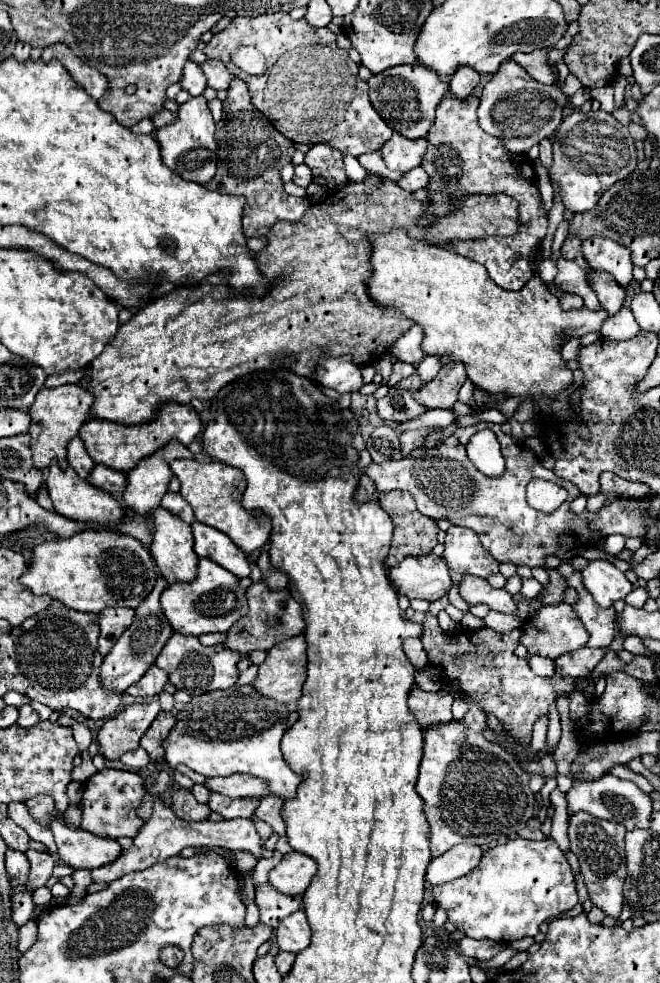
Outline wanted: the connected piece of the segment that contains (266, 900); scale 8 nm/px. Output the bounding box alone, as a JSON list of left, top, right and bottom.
[254,883,302,929]

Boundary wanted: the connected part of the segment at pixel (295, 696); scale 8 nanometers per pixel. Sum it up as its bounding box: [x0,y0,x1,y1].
[254,633,306,705]

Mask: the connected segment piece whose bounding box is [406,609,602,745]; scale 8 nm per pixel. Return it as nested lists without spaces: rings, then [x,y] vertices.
[[[406,609],[406,617],[422,627],[420,641],[424,643],[424,649],[428,651],[432,663],[442,665],[450,679],[458,681],[462,693],[466,693],[466,697],[470,697],[472,701],[478,701],[478,705],[482,705],[486,713],[494,713],[508,727],[508,731],[520,739],[522,745],[530,743],[534,721],[540,715],[548,715],[548,709],[556,701],[556,697],[570,695],[572,691],[586,691],[602,677],[598,673],[590,673],[584,679],[534,675],[528,661],[514,655],[520,629],[514,629],[510,633],[498,633],[494,629],[482,627],[478,631],[460,631],[456,635],[446,635],[432,613],[418,613]]]

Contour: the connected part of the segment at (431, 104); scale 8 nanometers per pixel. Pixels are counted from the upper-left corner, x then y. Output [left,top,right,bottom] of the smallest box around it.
[368,65,450,139]

